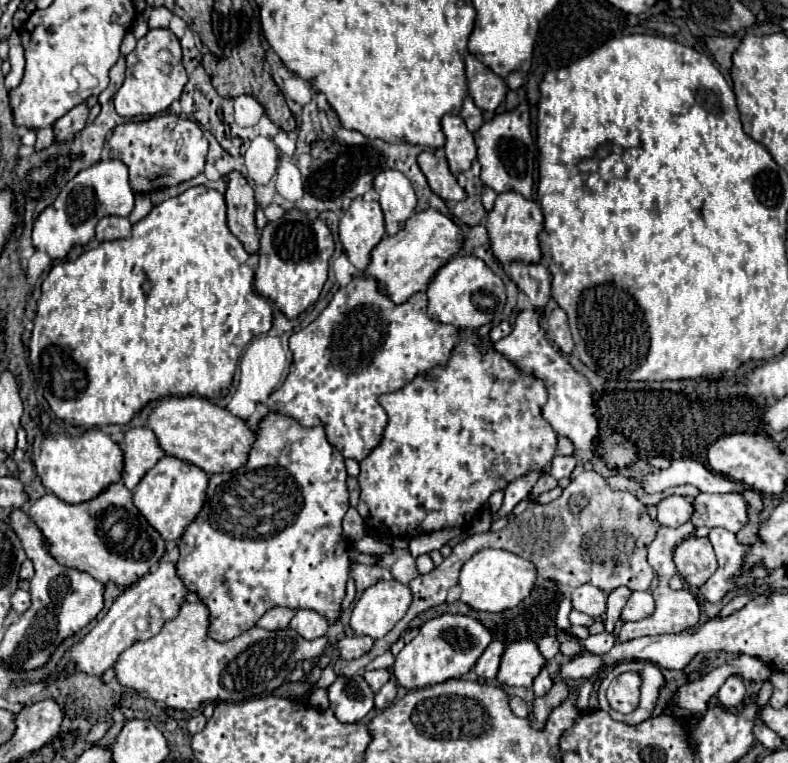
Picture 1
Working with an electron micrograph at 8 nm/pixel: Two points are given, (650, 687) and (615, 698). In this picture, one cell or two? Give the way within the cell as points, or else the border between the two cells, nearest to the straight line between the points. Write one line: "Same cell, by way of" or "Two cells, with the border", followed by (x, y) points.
Two cells, with the border (607, 689), (608, 702), (615, 711), (621, 713), (633, 712), (638, 707), (639, 704), (641, 686), (641, 678), (638, 676), (638, 674), (634, 672)

